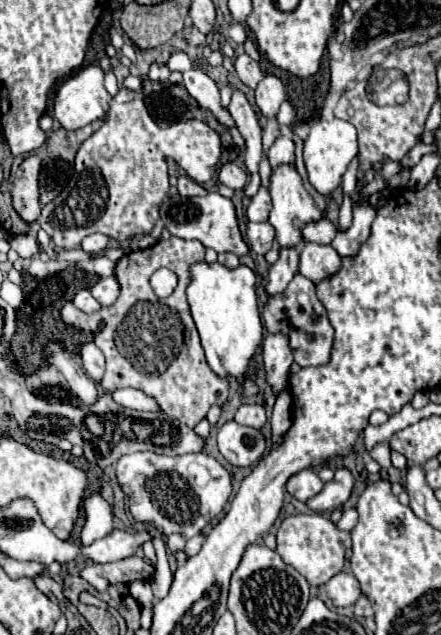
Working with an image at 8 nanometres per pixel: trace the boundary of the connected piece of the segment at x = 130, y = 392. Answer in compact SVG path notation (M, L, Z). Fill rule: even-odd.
M123 388L123 390L115 390L113 392L115 402L123 408L131 408L131 410L149 410L149 412L161 412L161 406L157 404L157 400L153 400L151 396L147 396L141 390L135 388Z

